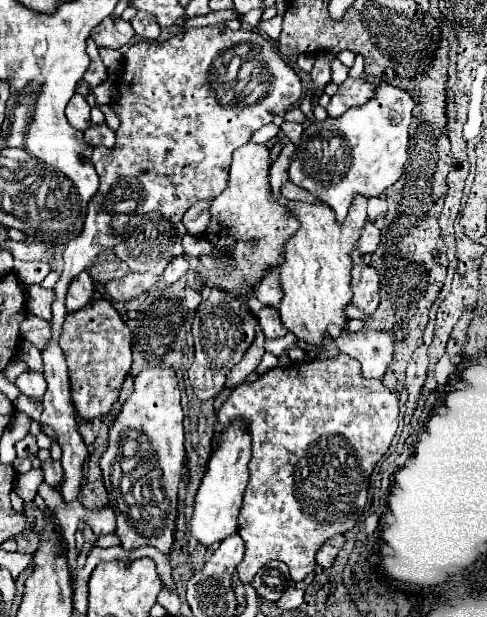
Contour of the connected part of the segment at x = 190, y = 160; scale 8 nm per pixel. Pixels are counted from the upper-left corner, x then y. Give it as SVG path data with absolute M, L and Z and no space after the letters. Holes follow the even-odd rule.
M226 25L216 27L192 27L186 29L186 33L178 33L172 39L158 43L158 41L140 41L130 45L130 49L124 55L124 63L118 75L118 99L110 103L110 109L120 119L120 127L116 131L116 145L112 149L108 147L94 147L94 167L100 175L100 187L96 195L88 203L88 215L84 221L82 233L72 239L66 245L64 251L64 271L60 275L60 281L54 285L54 305L52 305L52 339L50 347L42 351L44 359L44 377L48 383L46 395L42 399L42 415L40 423L54 429L58 443L62 447L62 467L64 467L64 485L60 489L64 501L74 501L82 487L82 465L88 459L88 447L82 441L76 425L76 413L72 403L72 391L70 391L70 377L68 367L64 361L64 353L58 345L58 335L66 317L64 297L70 281L80 273L92 267L92 261L98 253L108 251L122 243L124 227L130 223L134 215L144 215L148 211L160 211L172 225L180 223L184 211L192 207L200 199L212 199L218 195L228 181L228 167L232 159L232 151L246 145L250 141L250 135L260 129L262 125L270 123L274 115L286 113L302 95L302 81L294 73L292 67L278 55L276 47L266 41L260 33L250 29L238 29L232 31ZM252 43L258 45L262 51L262 63L256 65L254 77L248 77L246 81L224 81L226 67L230 63L230 51L236 45Z

